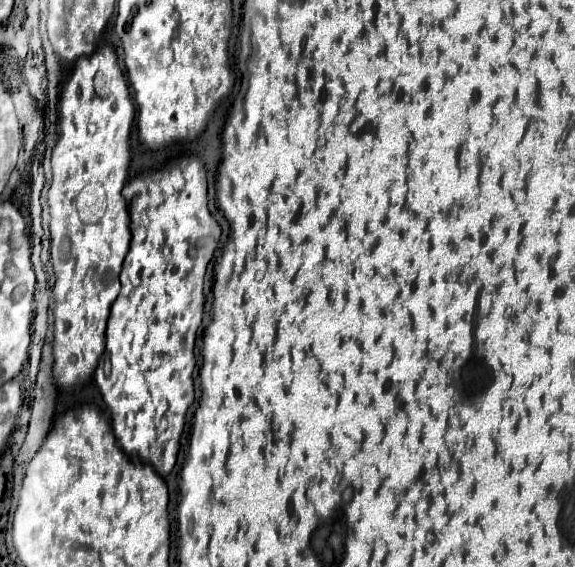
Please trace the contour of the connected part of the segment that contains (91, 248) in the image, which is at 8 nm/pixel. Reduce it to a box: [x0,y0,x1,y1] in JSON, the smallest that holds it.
[49,45,133,387]

